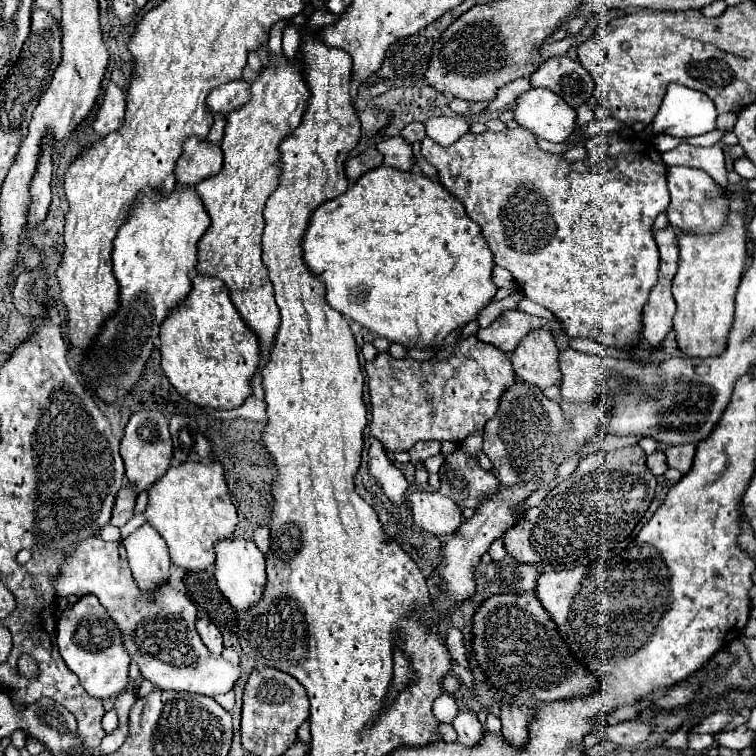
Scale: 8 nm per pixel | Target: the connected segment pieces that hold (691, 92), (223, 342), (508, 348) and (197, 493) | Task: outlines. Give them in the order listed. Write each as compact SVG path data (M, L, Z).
M670 83L668 91L664 95L664 101L662 101L656 117L650 123L650 131L654 137L660 133L666 133L666 135L672 135L678 139L688 139L694 135L714 131L716 129L716 117L718 117L718 113L714 109L714 103L710 101L710 97L706 97L704 93L700 93L696 89Z
M196 275L188 299L160 327L162 369L176 391L202 407L236 409L252 395L252 377L260 367L260 339L236 311L226 283Z
M506 309L502 311L502 315L486 329L480 329L478 331L478 339L484 341L484 343L490 343L490 345L496 345L496 347L502 347L502 351L506 353L512 353L518 343L534 329L550 329L554 335L560 333L562 325L560 323L550 323L542 317L534 317L534 315L528 315L520 309Z
M188 461L170 467L148 491L146 521L164 537L170 549L172 563L188 571L204 571L214 565L214 545L222 539L232 539L238 527L236 507L232 505L226 471L218 461L198 463Z

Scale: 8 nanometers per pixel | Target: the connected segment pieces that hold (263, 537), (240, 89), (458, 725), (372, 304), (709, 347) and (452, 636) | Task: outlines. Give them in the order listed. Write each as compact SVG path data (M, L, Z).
M258 527L254 531L254 543L262 551L262 555L270 553L270 531L268 531L268 527Z
M234 81L234 83L226 83L214 89L206 99L206 107L212 115L228 115L230 111L240 109L248 99L250 99L248 83Z
M460 713L456 719L454 719L454 729L458 733L458 743L466 745L466 747L476 747L480 741L482 741L482 735L484 735L484 727L482 723L478 721L476 713Z
M386 165L364 173L352 187L346 189L344 195L322 203L312 213L310 225L304 235L304 261L326 283L326 297L328 297L326 301L330 303L330 307L334 307L342 315L350 317L352 321L364 325L366 329L378 333L380 337L386 337L392 343L404 345L406 349L440 349L444 345L444 339L454 329L460 329L466 323L478 319L480 311L494 299L494 295L498 291L498 287L492 281L492 269L494 269L492 251L482 237L480 225L466 215L464 205L450 191L446 191L446 187L440 181L432 181L430 177L426 177L420 171L400 171L400 169L386 167Z
M730 193L732 211L722 233L714 233L710 237L690 237L688 233L682 233L678 237L680 265L672 281L672 295L676 301L674 331L678 349L686 357L718 357L726 351L728 333L734 323L734 295L746 265L744 207L744 199L738 193Z
M450 627L448 631L446 631L446 647L448 647L448 651L450 651L450 657L456 661L456 663L460 663L462 667L468 667L468 661L466 661L466 651L464 651L464 641L462 641L462 633L460 633L460 629L456 629L456 627Z

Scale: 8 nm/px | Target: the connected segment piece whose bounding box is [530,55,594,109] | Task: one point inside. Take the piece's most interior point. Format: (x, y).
(564, 76)

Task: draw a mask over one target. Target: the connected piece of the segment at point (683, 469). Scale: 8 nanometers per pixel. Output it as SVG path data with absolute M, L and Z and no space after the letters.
M676 445L676 447L666 449L666 463L668 463L668 467L678 469L682 475L688 473L688 469L692 467L694 451L696 451L696 445Z

